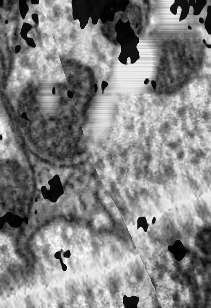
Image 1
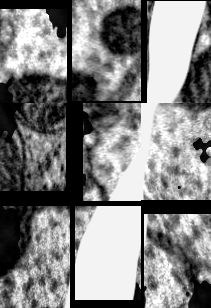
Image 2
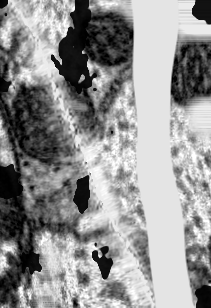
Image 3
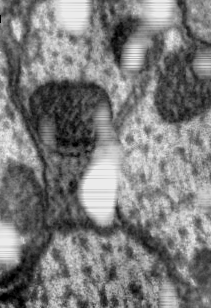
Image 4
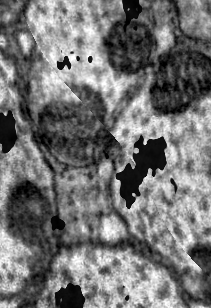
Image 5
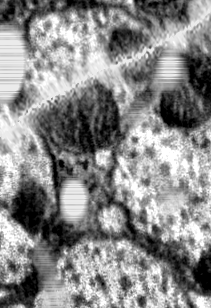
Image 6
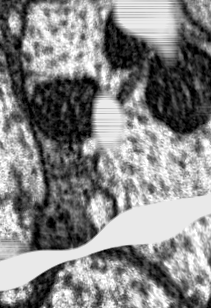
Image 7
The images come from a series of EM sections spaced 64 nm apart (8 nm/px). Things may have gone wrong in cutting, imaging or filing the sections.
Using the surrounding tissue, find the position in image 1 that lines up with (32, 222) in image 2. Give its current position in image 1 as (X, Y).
(40, 243)

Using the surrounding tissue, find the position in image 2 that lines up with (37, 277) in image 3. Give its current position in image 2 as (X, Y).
(34, 264)

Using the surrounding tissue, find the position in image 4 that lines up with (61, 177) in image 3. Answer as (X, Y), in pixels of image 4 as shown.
(75, 166)

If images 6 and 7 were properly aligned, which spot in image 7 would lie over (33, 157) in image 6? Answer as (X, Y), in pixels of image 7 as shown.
(20, 147)

